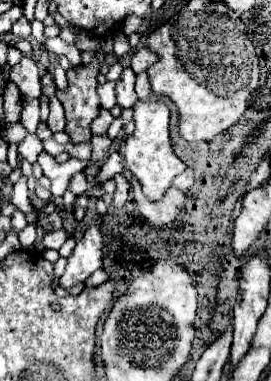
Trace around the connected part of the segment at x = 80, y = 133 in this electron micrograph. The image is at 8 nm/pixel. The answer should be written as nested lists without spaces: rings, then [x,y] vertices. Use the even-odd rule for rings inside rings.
[[[97,56],[87,66],[75,66],[67,70],[67,88],[57,90],[57,98],[65,108],[65,132],[73,144],[91,138],[91,122],[97,118],[101,104],[97,96],[97,74],[101,64]]]

